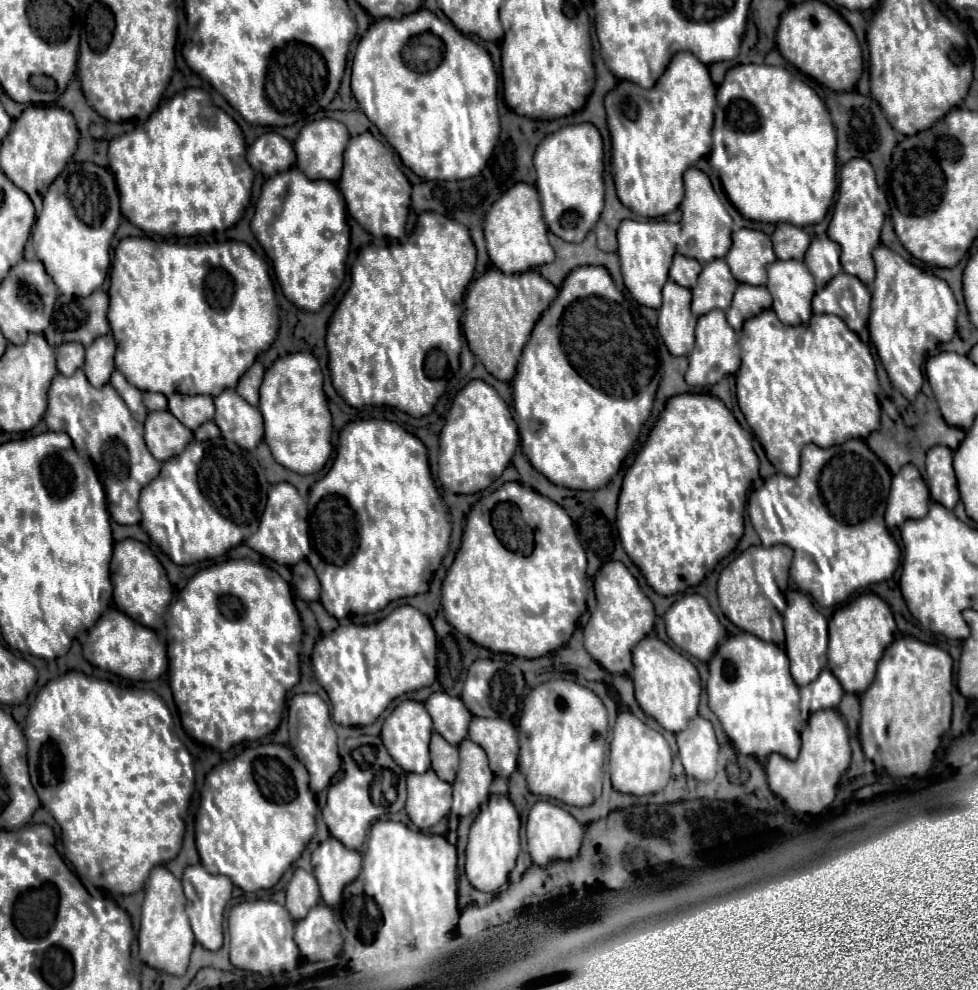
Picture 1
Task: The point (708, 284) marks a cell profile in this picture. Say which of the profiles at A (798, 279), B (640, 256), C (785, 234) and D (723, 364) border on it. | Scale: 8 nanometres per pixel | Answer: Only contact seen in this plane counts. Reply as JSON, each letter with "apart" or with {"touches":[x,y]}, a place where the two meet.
{"A":"apart","B":"apart","C":"apart","D":{"touches":[711,310]}}

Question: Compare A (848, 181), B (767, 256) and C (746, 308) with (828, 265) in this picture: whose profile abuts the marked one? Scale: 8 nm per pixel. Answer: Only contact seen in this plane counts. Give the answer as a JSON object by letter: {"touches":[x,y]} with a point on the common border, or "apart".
{"A":{"touches":[839,252]},"B":"apart","C":"apart"}

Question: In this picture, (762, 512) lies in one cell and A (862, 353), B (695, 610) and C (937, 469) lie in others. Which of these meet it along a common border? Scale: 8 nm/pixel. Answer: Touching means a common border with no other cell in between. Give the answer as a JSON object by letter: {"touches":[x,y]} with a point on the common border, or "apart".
{"A":{"touches":[819,447]},"B":"apart","C":"apart"}

